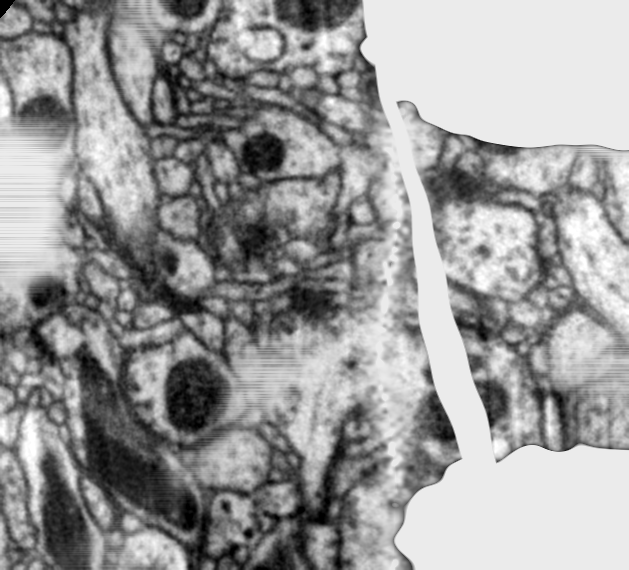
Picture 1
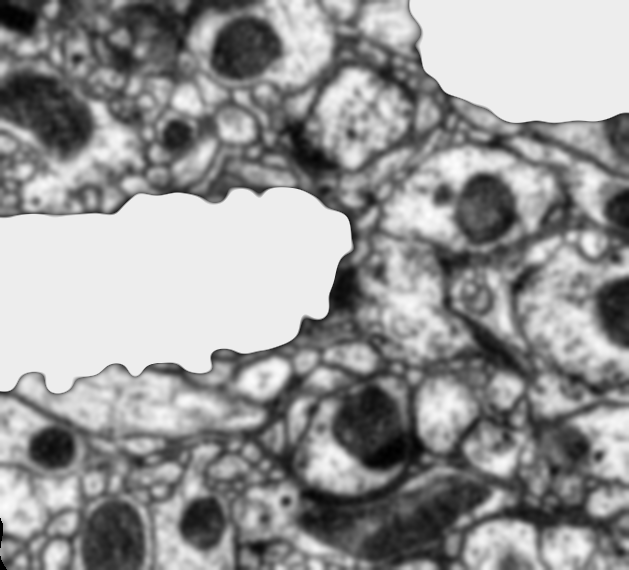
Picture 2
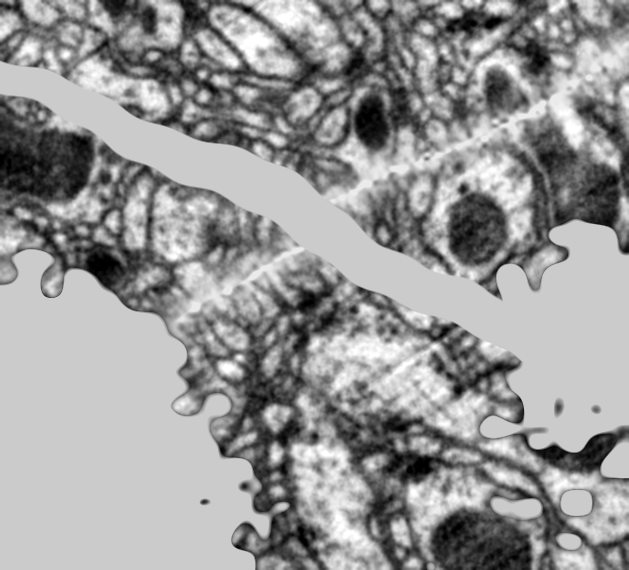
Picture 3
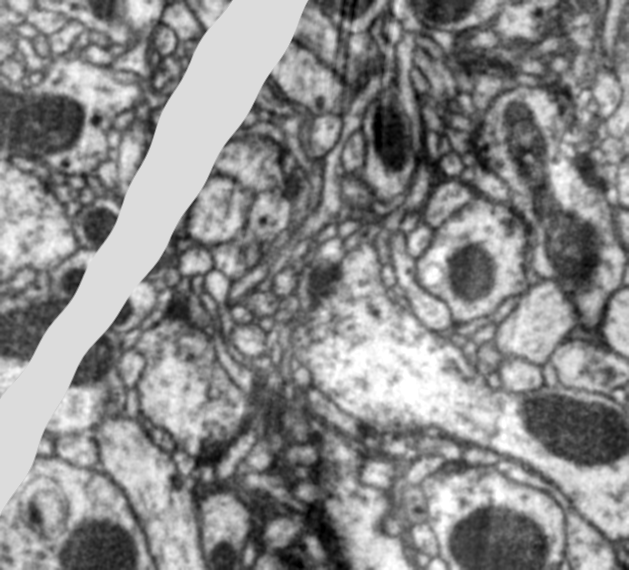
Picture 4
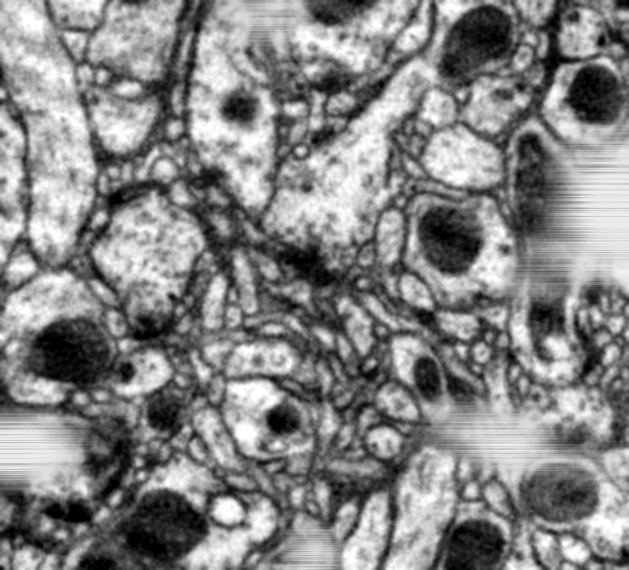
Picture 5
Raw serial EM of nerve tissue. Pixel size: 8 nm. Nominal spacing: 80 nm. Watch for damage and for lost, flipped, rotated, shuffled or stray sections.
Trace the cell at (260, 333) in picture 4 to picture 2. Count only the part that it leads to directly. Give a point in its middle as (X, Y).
(256, 175)

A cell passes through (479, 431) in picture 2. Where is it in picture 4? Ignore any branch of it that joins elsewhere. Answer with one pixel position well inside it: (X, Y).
(579, 365)

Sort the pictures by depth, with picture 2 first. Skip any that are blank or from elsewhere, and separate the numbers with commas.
2, 1, 5, 3, 4

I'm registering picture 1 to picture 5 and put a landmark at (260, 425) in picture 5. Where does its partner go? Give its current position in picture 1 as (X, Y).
(281, 132)

